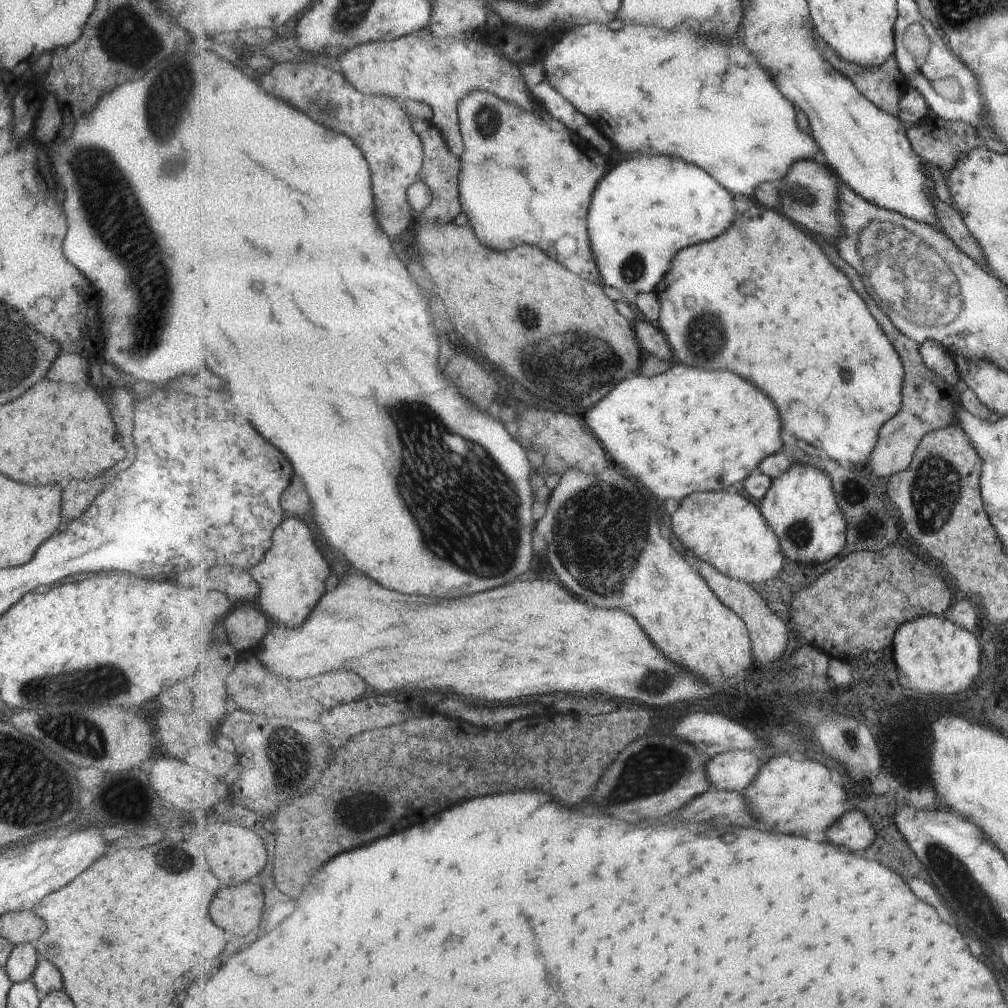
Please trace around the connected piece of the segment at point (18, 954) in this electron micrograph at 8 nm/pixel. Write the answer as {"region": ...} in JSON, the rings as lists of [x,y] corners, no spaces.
{"region":[[[17,943],[11,949],[3,969],[12,983],[18,983],[30,978],[38,959],[32,943]]]}

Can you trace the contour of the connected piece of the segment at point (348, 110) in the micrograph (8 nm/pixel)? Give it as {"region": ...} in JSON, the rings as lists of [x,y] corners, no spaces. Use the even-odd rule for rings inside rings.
{"region":[[[277,63],[269,74],[263,74],[261,84],[267,92],[307,112],[315,122],[351,136],[369,160],[381,226],[391,238],[401,238],[411,230],[413,210],[407,193],[410,186],[420,180],[424,144],[415,132],[413,118],[402,101],[387,95],[363,94],[343,72],[339,74],[329,67],[313,63]],[[293,82],[295,86],[291,86]]]}

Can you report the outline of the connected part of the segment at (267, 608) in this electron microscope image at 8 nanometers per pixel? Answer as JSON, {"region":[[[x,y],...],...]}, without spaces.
{"region":[[[297,516],[287,518],[279,526],[273,543],[274,546],[267,552],[263,562],[251,570],[260,586],[258,603],[272,623],[298,627],[309,618],[309,614],[325,594],[325,580],[329,578],[331,568],[319,552],[311,528]]]}

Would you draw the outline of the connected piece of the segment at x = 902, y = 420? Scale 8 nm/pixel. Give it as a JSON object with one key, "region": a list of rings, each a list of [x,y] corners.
{"region":[[[809,232],[809,236],[813,236],[819,246],[827,252],[827,256],[831,256],[833,264],[839,264],[839,268],[843,272],[847,272],[847,276],[851,282],[855,284],[855,290],[863,296],[863,300],[867,300],[867,306],[871,308],[871,314],[875,316],[875,320],[879,320],[883,332],[887,330],[889,340],[894,344],[895,350],[898,355],[902,357],[906,378],[903,385],[903,404],[898,415],[895,415],[891,420],[888,420],[883,426],[879,435],[878,443],[868,458],[866,467],[868,467],[875,476],[879,478],[891,478],[894,474],[905,472],[908,466],[913,462],[917,446],[921,439],[928,433],[936,431],[937,429],[947,428],[954,424],[954,404],[959,399],[959,392],[957,388],[947,384],[937,372],[933,372],[923,360],[922,352],[920,351],[921,345],[911,337],[899,332],[893,322],[887,318],[885,310],[877,306],[875,298],[869,294],[869,290],[865,288],[865,283],[861,275],[853,268],[852,264],[846,262],[840,255],[838,247],[833,248],[829,244],[829,238]]]}

